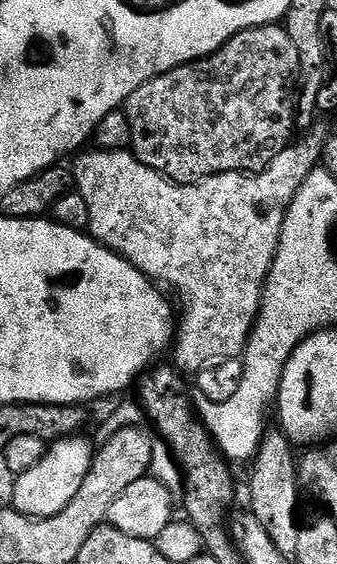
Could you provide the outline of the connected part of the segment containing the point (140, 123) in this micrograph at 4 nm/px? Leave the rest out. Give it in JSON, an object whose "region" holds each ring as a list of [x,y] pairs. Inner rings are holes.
{"region":[[[270,23],[245,29],[212,55],[183,63],[132,93],[125,104],[129,129],[133,129],[130,150],[149,169],[174,183],[198,183],[211,175],[230,171],[258,173],[292,142],[295,125],[295,92],[299,54],[286,26]]]}

